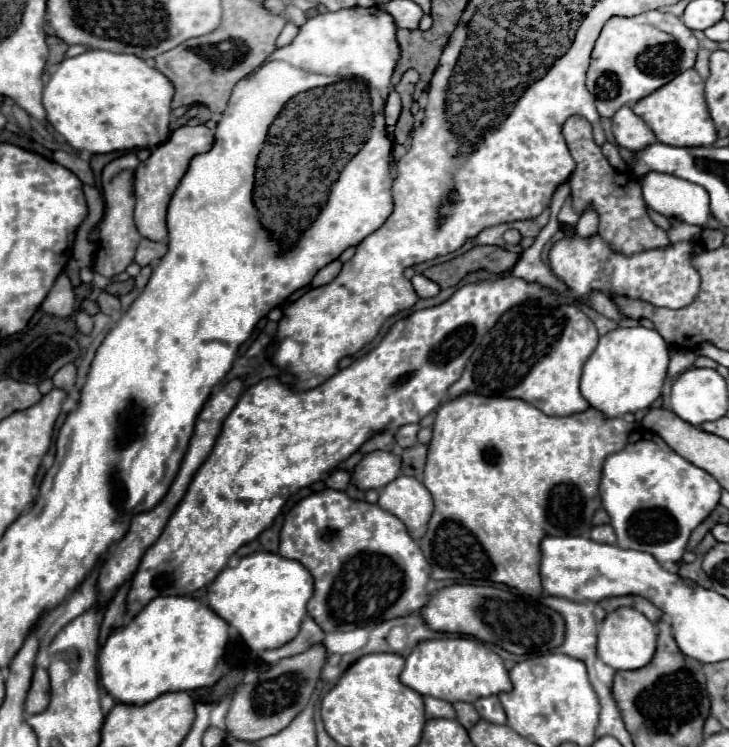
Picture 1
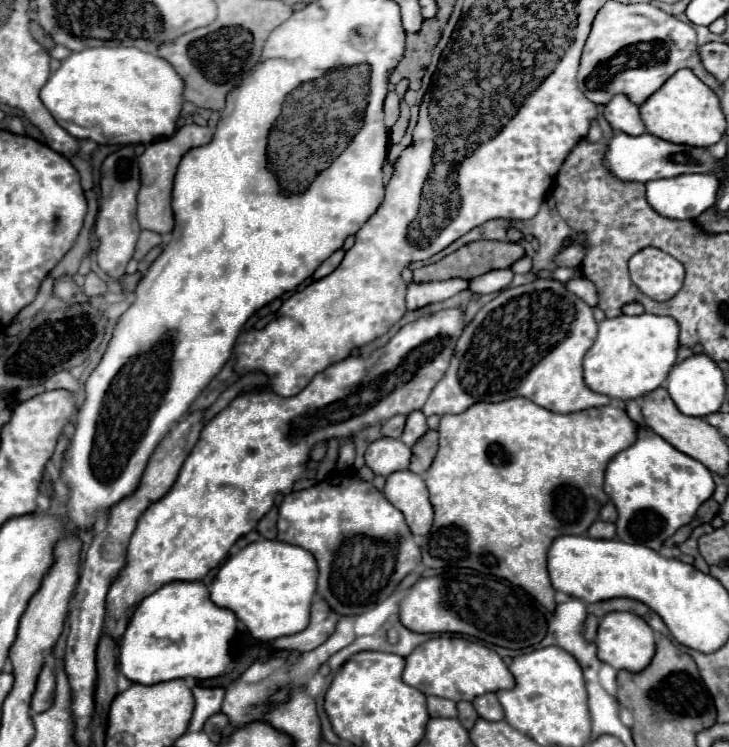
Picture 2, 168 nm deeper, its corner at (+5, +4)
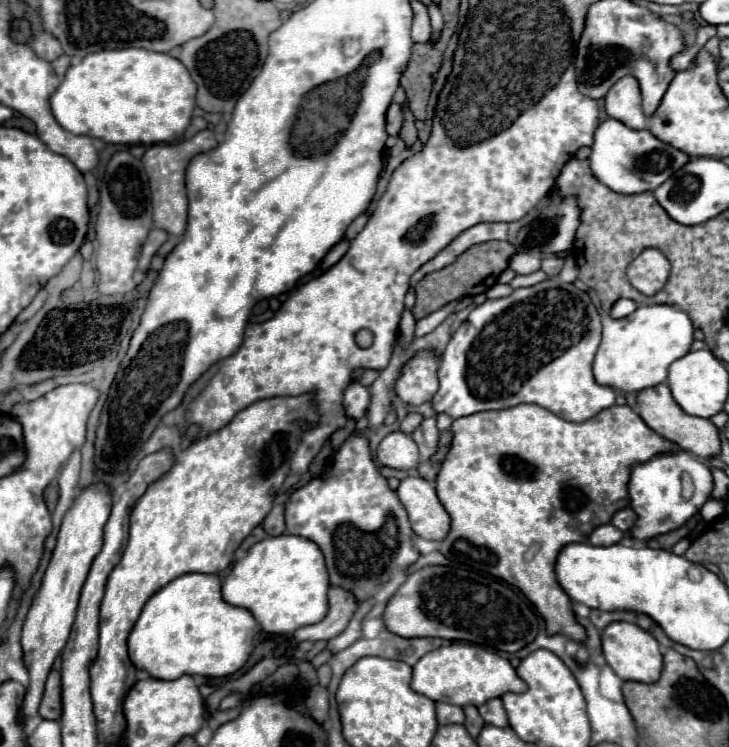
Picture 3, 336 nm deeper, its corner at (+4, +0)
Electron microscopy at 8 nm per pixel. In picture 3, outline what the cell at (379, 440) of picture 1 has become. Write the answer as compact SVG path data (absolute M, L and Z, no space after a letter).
M408 413L406 419L400 423L400 431L406 433L406 435L410 435L410 433L420 425L420 421L422 421L422 415L418 415L418 413Z

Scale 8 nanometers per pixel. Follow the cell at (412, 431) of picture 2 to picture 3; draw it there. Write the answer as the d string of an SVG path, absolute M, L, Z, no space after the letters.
M424 419L420 427L412 433L412 439L416 441L420 449L420 459L426 461L428 457L434 455L436 445L438 445L438 429L436 429L436 419Z

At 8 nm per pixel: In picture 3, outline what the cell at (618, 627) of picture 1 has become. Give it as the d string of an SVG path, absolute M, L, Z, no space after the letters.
M610 623L604 631L602 631L602 651L604 651L604 659L606 663L614 669L614 673L624 679L624 681L642 681L642 683L654 683L660 677L662 671L662 653L660 653L660 645L658 641L646 633L644 629L640 629L634 623Z

